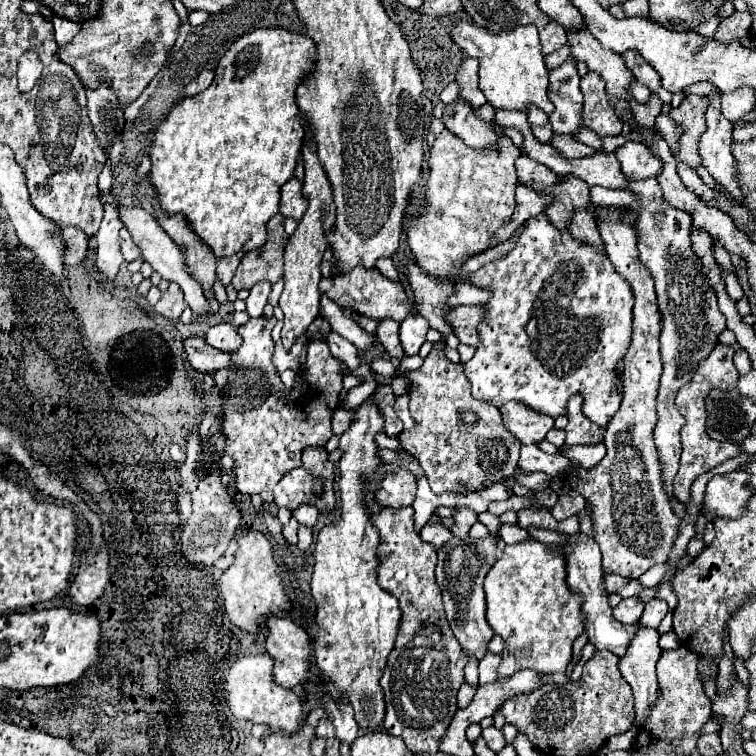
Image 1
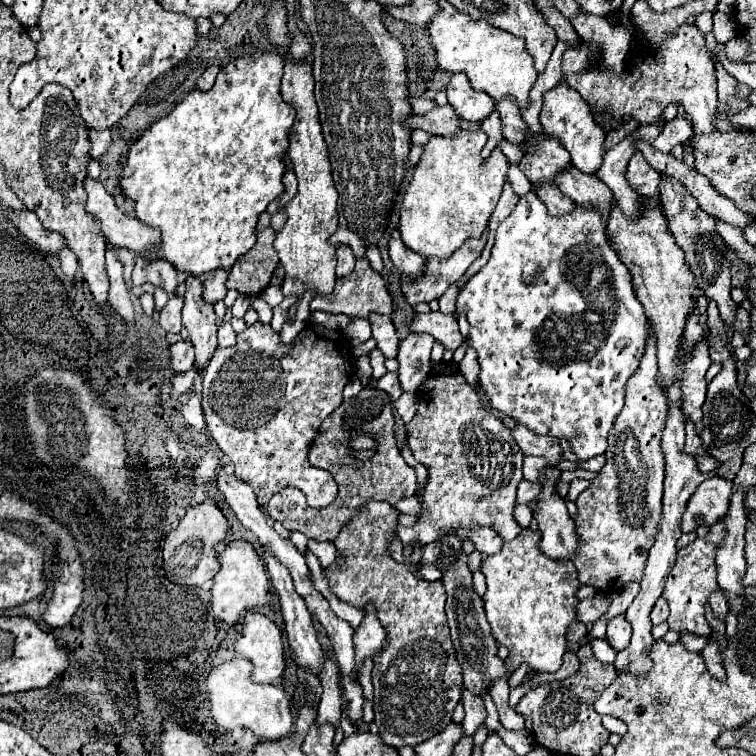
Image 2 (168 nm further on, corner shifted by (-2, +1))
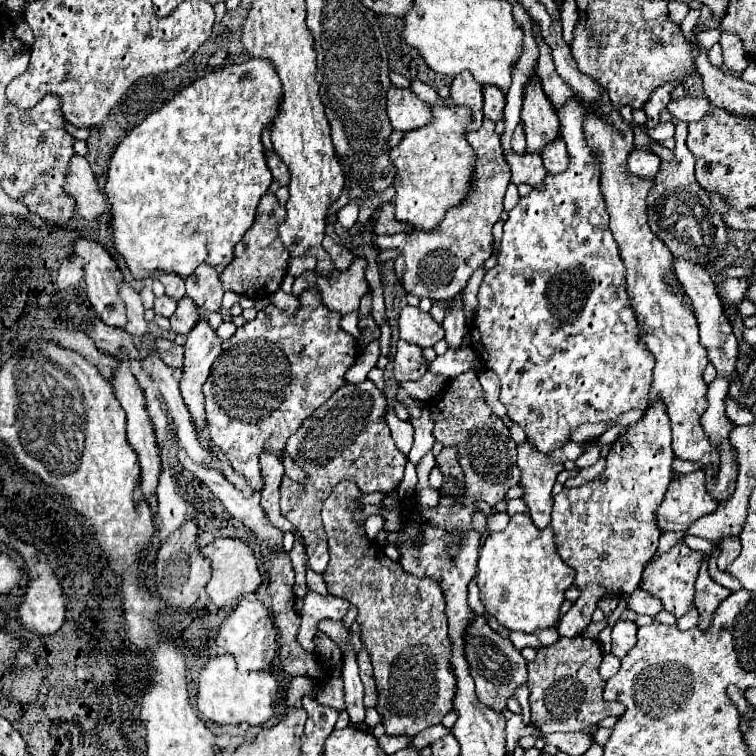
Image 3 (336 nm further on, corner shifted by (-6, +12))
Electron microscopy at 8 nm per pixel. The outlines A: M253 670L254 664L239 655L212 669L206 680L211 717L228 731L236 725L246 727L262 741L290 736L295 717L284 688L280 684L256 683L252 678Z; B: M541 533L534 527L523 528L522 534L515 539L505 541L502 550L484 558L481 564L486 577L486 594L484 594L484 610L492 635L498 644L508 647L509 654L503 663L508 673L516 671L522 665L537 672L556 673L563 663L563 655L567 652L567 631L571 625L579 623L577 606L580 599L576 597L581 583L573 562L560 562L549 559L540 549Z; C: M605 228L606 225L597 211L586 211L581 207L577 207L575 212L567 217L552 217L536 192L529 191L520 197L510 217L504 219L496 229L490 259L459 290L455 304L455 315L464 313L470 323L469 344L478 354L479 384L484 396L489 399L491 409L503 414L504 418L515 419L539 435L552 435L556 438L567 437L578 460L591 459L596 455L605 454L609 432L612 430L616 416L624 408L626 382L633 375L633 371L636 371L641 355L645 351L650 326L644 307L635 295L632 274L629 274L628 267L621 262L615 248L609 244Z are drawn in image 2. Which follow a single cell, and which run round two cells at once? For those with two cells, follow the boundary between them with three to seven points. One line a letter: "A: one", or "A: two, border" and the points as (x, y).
A: one
B: one
C: one

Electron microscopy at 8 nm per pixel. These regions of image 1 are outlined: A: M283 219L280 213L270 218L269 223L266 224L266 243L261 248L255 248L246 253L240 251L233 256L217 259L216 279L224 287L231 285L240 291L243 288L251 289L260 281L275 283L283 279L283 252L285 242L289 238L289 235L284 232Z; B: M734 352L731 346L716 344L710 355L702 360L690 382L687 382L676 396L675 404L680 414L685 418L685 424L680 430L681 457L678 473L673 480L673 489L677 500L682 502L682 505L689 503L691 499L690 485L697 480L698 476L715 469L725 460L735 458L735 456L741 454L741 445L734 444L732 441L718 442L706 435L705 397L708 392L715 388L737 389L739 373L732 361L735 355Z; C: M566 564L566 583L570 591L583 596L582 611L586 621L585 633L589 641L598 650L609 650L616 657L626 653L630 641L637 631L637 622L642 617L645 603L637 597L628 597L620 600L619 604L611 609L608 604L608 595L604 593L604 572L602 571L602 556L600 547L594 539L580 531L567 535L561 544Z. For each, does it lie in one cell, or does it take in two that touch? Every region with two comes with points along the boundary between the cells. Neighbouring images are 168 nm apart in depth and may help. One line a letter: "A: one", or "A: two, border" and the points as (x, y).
A: two, border (243, 253), (230, 280), (231, 284)
B: one
C: two, border (612, 609), (611, 614), (621, 623), (635, 624)

